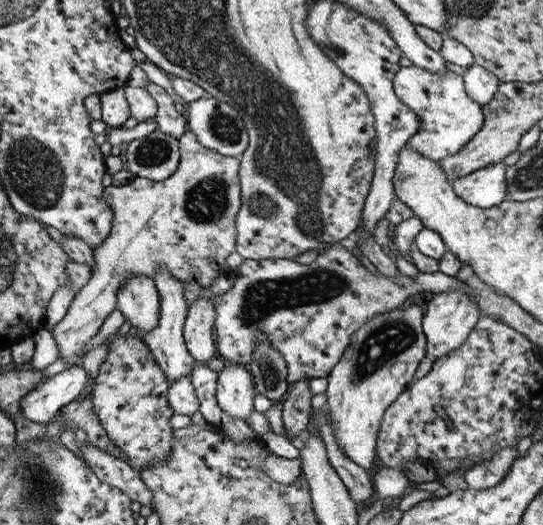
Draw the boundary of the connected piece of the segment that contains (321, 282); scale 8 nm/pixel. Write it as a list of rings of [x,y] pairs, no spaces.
[[[333,244],[304,260],[244,260],[234,273],[232,285],[212,300],[218,357],[225,362],[247,364],[256,334],[265,333],[285,361],[289,384],[298,378],[327,377],[347,348],[351,333],[369,317],[399,307],[418,290],[429,290],[432,294],[452,288],[464,290],[461,281],[439,271],[433,274],[418,271],[415,280],[400,273],[389,279],[379,272],[371,274],[354,258],[344,247]]]

